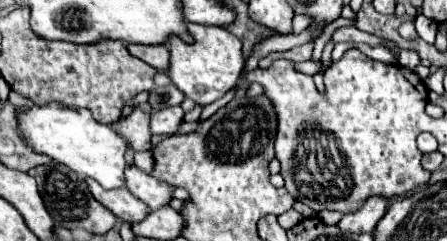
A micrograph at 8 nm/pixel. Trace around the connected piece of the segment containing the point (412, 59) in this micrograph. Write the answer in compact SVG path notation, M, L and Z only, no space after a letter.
M402 49L400 55L398 55L398 63L402 67L408 67L408 69L414 69L418 63L420 63L420 57L414 49Z

